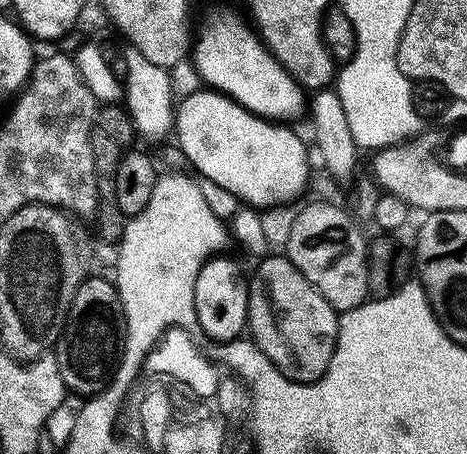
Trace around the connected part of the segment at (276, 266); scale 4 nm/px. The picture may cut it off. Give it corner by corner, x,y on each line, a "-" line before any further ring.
270,258
252,278
249,333
262,350
262,358
275,366
283,378
307,386
331,373
330,361
338,341
339,311
302,275
289,258

